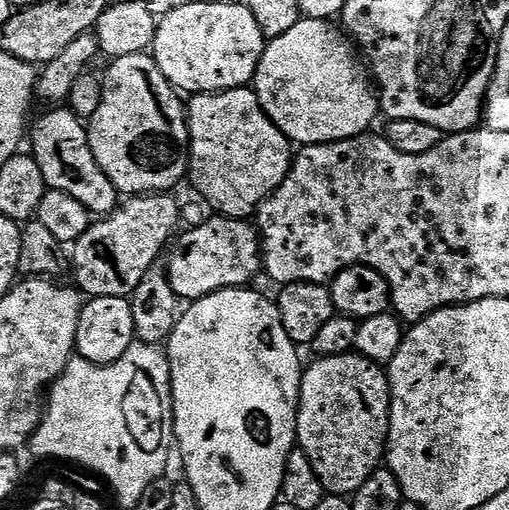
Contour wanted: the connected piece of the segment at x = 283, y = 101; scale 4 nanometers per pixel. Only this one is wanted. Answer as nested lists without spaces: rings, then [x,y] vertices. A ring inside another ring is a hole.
[[[304,16],[285,36],[264,45],[253,89],[280,132],[303,146],[358,138],[374,127],[375,117],[381,114],[372,75],[356,43],[338,25],[322,18]]]

